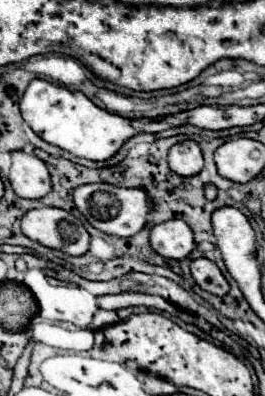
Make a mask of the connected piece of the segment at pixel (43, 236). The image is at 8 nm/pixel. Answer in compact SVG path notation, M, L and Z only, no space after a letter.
M50 206L26 212L22 218L22 234L70 256L86 254L90 244L90 234L74 214Z

